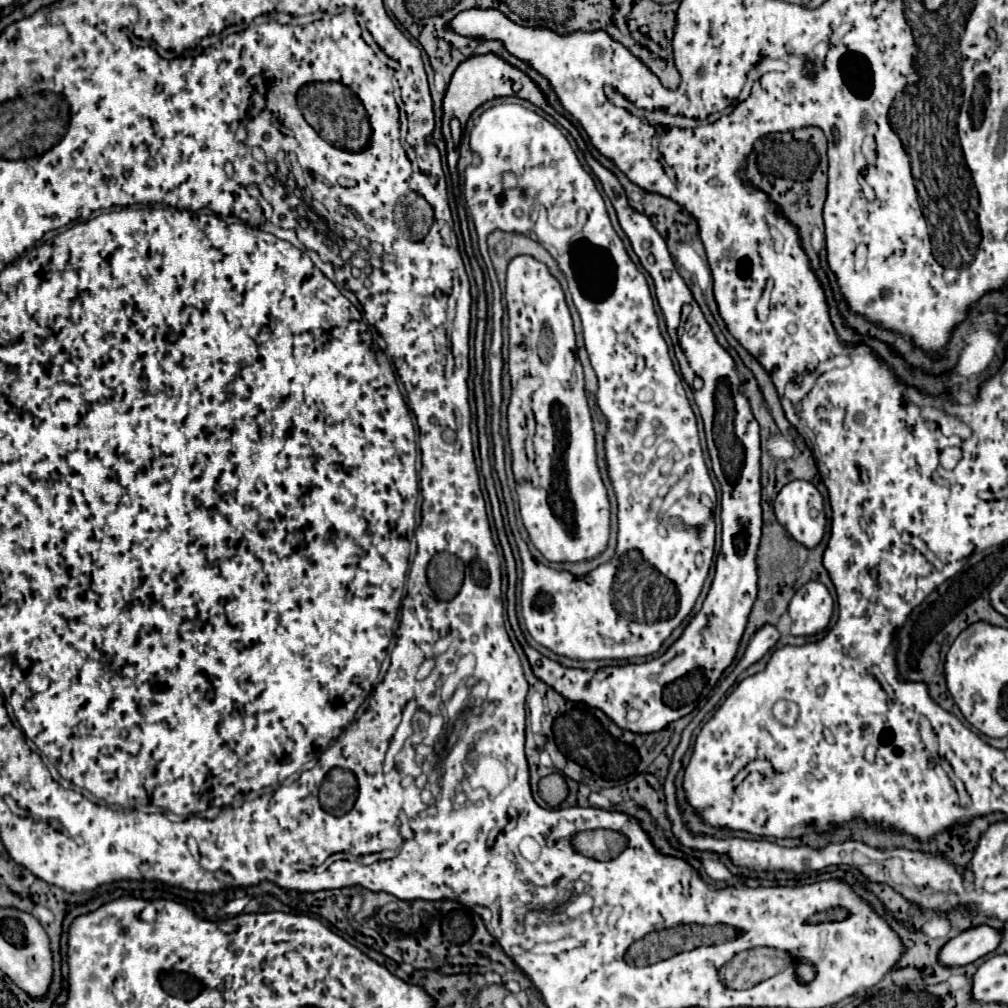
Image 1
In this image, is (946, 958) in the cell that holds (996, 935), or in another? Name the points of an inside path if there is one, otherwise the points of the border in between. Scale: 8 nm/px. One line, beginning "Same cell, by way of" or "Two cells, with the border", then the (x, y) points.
Same cell, by way of (971, 953)

